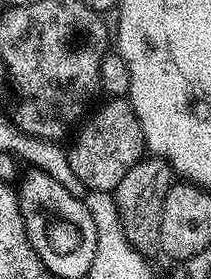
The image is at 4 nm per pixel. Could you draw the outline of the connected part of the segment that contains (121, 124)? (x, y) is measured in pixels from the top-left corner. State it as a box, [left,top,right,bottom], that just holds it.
[67,98,146,192]

